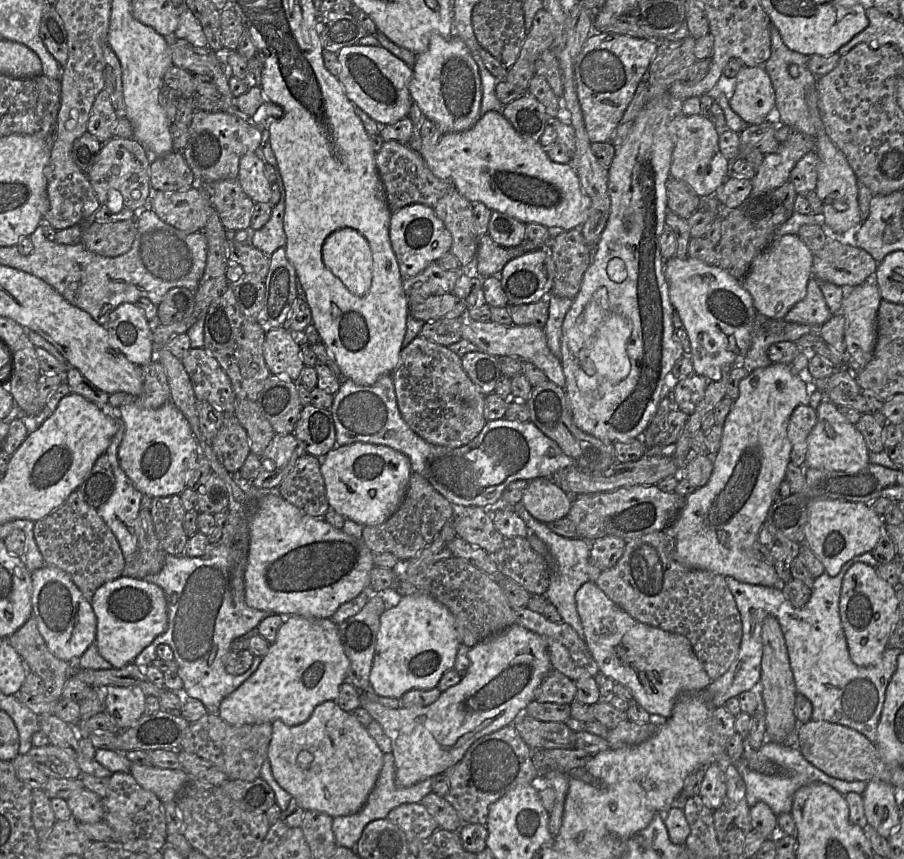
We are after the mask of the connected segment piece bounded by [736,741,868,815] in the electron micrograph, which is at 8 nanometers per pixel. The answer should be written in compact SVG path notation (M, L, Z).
M765 741L755 753L749 754L748 757L757 757L758 759L768 760L780 767L780 772L778 774L766 775L750 770L745 763L736 766L745 783L748 805L751 807L759 801L765 802L776 815L790 813L795 792L800 787L807 784L814 782L827 784L843 795L846 795L849 792L863 794L867 787L868 781L847 781L829 776L808 762L797 747L789 747L783 744Z

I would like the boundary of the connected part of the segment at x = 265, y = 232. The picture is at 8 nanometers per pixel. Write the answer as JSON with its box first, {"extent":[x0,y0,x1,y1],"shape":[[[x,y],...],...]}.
{"extent":[251,192,287,256],"shape":[[[280,192],[280,200],[273,207],[270,219],[262,228],[255,230],[252,237],[251,245],[268,256],[287,242],[284,231],[285,198],[286,195]]]}

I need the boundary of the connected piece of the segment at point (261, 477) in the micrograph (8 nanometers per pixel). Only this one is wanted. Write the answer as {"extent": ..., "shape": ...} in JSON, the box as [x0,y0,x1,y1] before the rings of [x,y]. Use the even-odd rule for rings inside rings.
{"extent":[251,434,305,490],"shape":[[[275,434],[260,457],[259,471],[251,484],[258,489],[276,490],[297,459],[305,454],[304,444],[293,434]]]}

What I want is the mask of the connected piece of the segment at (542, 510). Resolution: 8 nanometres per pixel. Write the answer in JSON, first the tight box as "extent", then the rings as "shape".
{"extent":[521,478,572,524],"shape":[[[536,478],[529,481],[521,503],[533,518],[548,524],[566,517],[572,501],[553,478]]]}

